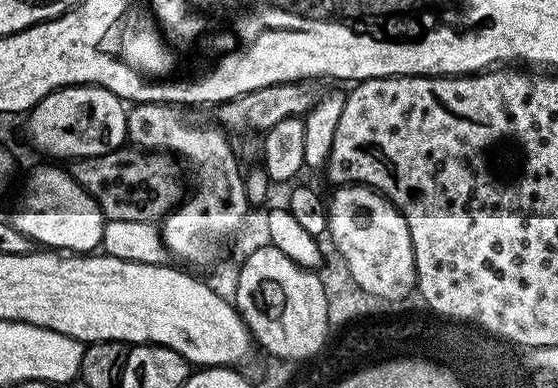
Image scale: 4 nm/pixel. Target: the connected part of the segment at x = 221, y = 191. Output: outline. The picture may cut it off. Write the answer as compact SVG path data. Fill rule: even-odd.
M134 104L126 117L126 135L135 149L147 152L173 154L184 165L185 171L194 175L194 193L187 195L173 212L161 221L160 231L167 253L174 256L183 265L194 268L210 268L226 252L226 243L237 234L246 220L246 211L252 205L246 197L246 181L243 169L238 169L238 160L234 157L231 137L221 127L209 128L206 124L193 124L182 117L183 109L172 104Z

